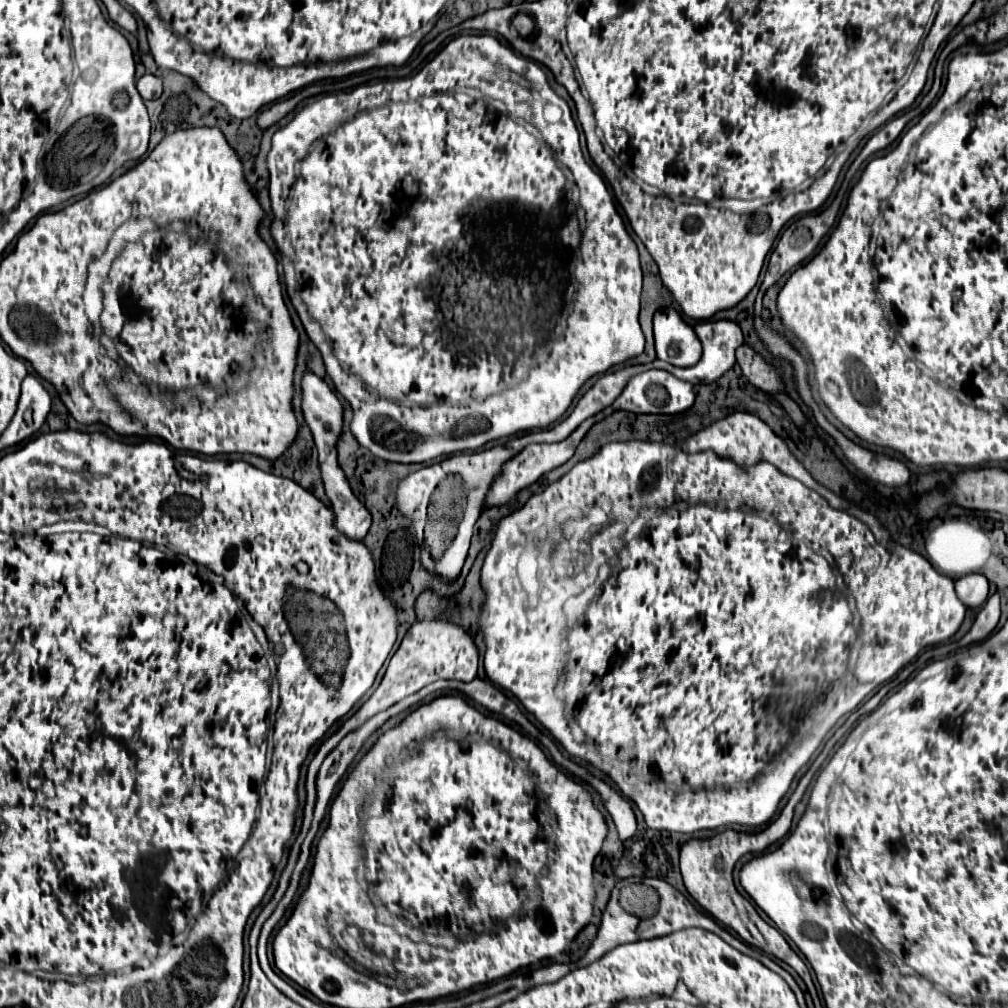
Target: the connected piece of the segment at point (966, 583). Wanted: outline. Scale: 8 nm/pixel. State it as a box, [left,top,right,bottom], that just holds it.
[955,573,989,607]

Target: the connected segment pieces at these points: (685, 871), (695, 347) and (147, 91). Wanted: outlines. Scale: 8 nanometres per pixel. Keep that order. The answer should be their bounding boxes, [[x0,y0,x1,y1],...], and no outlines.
[[679,663,917,985],[653,307,701,367],[137,73,161,99]]

